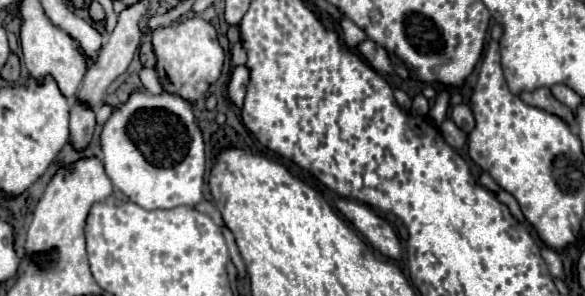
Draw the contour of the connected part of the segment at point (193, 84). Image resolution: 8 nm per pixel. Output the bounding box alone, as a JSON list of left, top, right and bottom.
[150,16,224,102]

